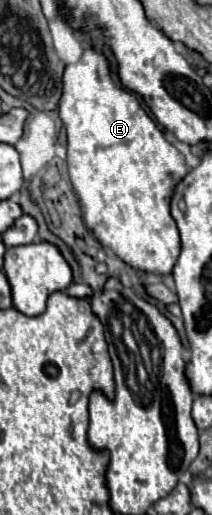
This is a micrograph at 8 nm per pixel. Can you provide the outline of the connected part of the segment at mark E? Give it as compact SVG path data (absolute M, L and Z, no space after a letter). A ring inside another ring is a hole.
M85 50L81 62L65 68L59 118L67 132L67 172L71 186L79 196L85 228L97 242L111 248L111 252L131 268L147 274L169 276L181 252L181 238L167 202L171 200L175 182L191 170L185 164L185 156L165 140L163 132L141 108L137 96L115 86L105 56L95 50Z

